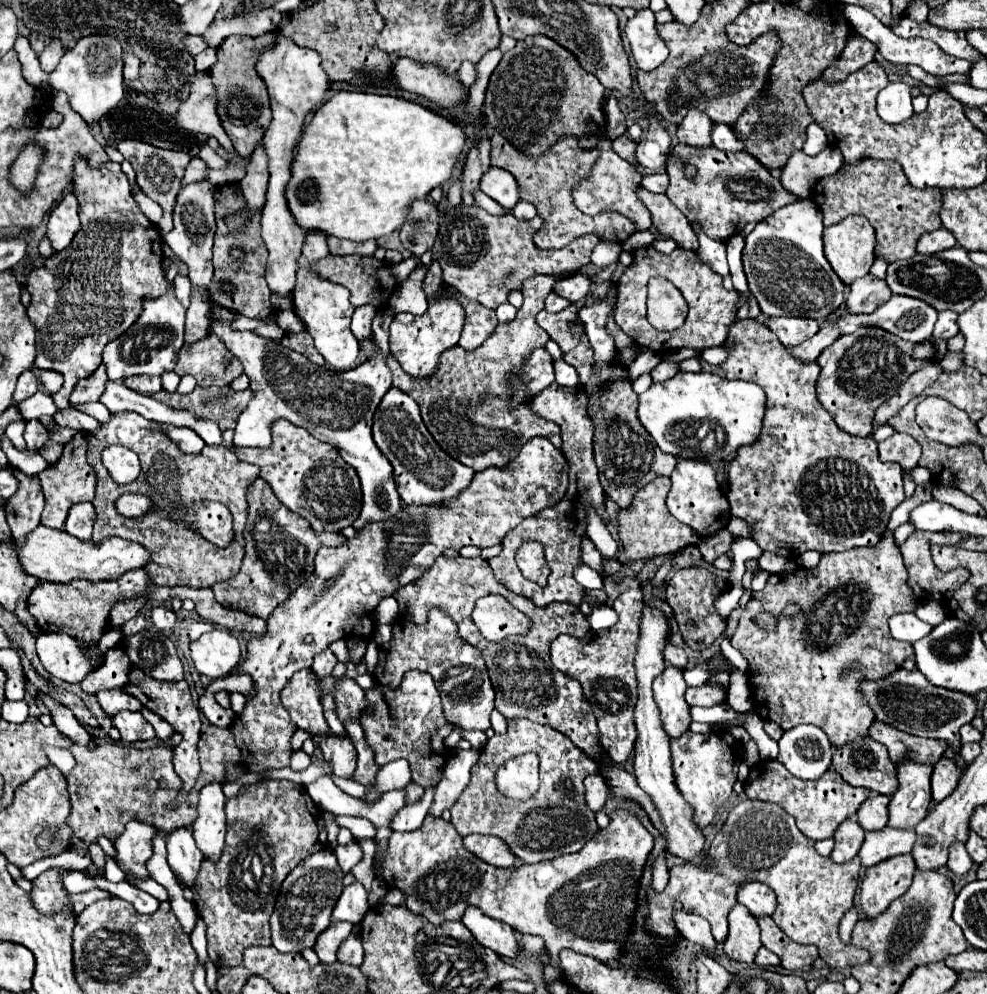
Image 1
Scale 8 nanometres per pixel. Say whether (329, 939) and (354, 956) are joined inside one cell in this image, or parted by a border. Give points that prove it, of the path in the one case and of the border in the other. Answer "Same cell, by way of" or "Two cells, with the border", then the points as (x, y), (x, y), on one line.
Two cells, with the border (337, 960), (336, 954), (339, 950), (339, 945), (341, 945), (341, 943), (343, 943), (343, 941), (347, 937), (349, 937), (353, 925)

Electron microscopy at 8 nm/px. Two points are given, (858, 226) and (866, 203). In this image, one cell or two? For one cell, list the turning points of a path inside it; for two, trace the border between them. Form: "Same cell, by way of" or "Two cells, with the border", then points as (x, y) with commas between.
Two cells, with the border (824, 226), (836, 225), (852, 214), (866, 217), (876, 233), (876, 245), (874, 248), (876, 258)

